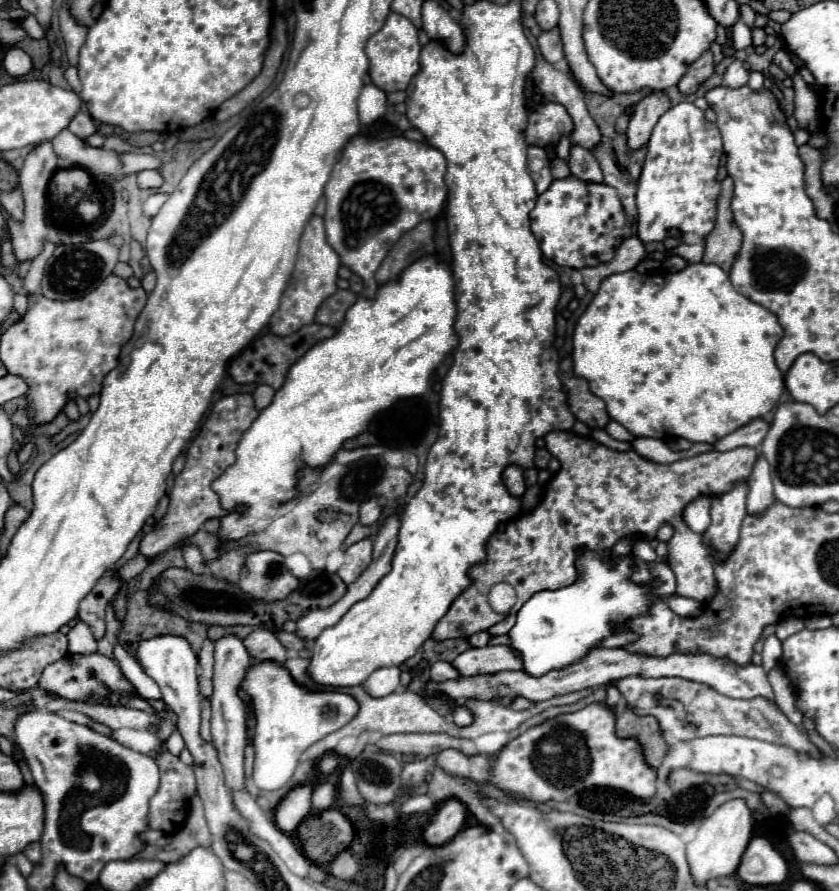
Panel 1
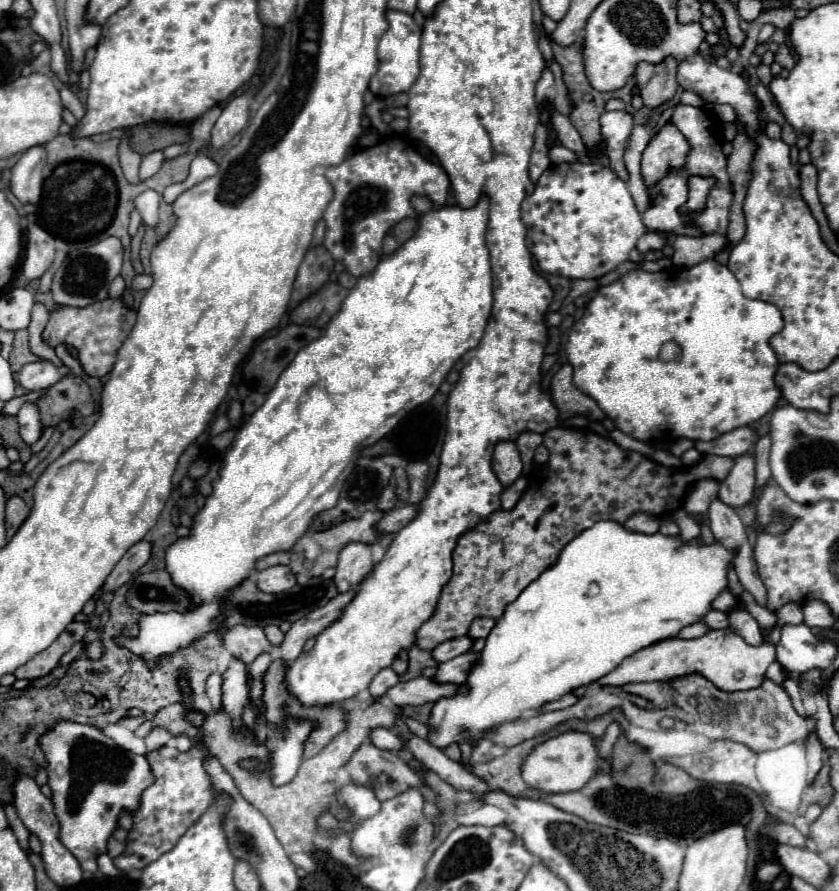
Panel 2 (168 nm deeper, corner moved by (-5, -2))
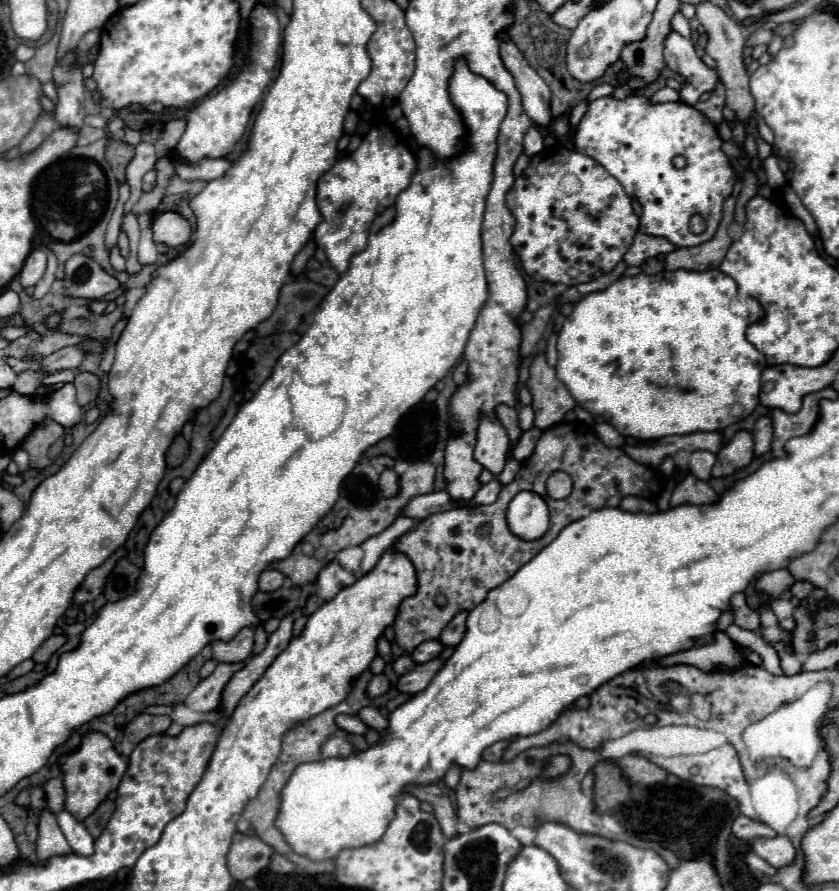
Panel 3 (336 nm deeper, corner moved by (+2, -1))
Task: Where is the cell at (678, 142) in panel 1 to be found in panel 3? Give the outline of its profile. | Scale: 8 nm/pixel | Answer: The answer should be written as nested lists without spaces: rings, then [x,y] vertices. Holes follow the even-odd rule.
[[[636,233],[634,243],[624,255],[626,265],[642,265],[646,259],[656,255],[668,255],[674,251],[674,245],[662,237],[652,237],[646,233]]]

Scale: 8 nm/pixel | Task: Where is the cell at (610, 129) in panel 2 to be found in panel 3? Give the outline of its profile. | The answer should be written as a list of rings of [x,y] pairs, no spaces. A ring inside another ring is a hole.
[[[630,95],[626,99],[616,97],[602,97],[596,101],[590,101],[588,111],[584,113],[582,121],[576,127],[576,133],[572,137],[574,149],[578,153],[584,153],[592,159],[596,159],[600,165],[608,169],[624,187],[624,191],[632,197],[636,197],[642,205],[642,217],[640,217],[640,231],[652,237],[664,237],[676,247],[694,247],[710,241],[720,225],[722,219],[722,203],[732,195],[736,175],[732,169],[730,159],[724,155],[722,139],[716,131],[716,127],[710,123],[710,119],[694,109],[692,105],[686,105],[682,101],[676,103],[652,103],[644,95]],[[676,155],[686,157],[684,169],[674,169],[672,159]],[[692,215],[702,215],[708,223],[708,229],[702,235],[694,235],[688,229],[688,221]]]

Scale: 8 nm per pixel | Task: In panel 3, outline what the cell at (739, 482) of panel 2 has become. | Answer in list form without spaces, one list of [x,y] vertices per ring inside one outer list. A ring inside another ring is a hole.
[[[738,431],[720,451],[712,469],[714,477],[724,477],[740,467],[746,467],[754,457],[754,439],[748,431]]]

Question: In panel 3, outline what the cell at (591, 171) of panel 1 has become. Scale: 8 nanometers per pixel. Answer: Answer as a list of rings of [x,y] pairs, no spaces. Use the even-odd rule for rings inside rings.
[[[500,33],[500,57],[502,57],[502,63],[506,65],[506,69],[512,73],[512,77],[516,81],[516,89],[522,95],[522,103],[526,101],[524,103],[526,115],[542,127],[550,125],[550,121],[552,121],[550,87],[526,63],[524,55],[516,49],[514,41],[506,33]]]

